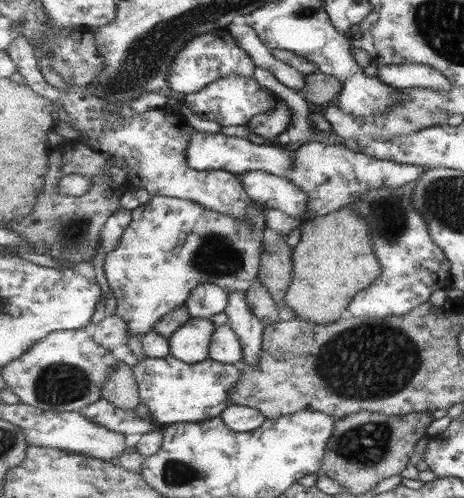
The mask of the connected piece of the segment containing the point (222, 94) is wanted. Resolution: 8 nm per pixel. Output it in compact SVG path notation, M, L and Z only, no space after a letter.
M244 75L222 77L219 81L196 93L183 95L180 101L202 119L217 122L224 127L228 125L248 126L257 116L274 112L279 103L276 94L271 89L263 87L254 77Z

